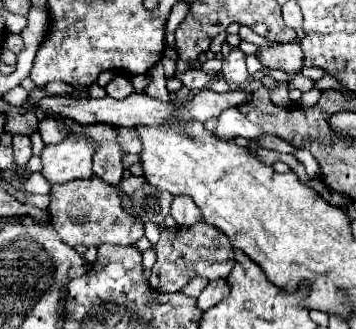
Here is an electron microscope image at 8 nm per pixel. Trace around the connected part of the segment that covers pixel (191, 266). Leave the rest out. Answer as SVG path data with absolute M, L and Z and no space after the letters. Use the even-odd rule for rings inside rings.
M199 222L195 226L163 228L161 238L155 244L155 254L157 254L157 262L151 270L151 280L149 280L149 286L153 290L179 292L191 278L195 278L195 276L207 278L209 284L205 286L205 290L197 298L197 308L203 312L227 296L229 288L223 278L231 272L233 262L235 262L233 260L233 246L229 244L229 238L223 232L217 232L217 228L213 228L205 222Z

